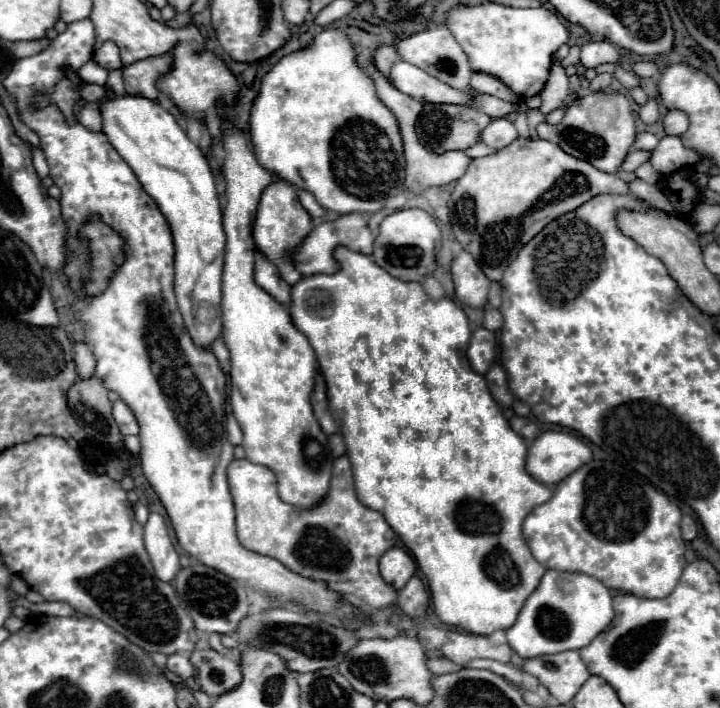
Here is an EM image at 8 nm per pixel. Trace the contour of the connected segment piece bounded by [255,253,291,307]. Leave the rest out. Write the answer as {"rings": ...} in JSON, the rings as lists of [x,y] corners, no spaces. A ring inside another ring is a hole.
{"rings":[[[261,253],[255,255],[255,283],[261,289],[265,289],[275,301],[279,301],[285,307],[291,307],[291,287],[281,279],[277,267],[265,261]]]}

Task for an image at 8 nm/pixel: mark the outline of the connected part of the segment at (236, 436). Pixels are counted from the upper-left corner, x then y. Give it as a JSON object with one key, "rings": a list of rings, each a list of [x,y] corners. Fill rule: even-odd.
{"rings":[[[231,413],[227,415],[227,437],[233,445],[241,445],[241,441],[243,441],[243,433],[241,433],[241,429]]]}

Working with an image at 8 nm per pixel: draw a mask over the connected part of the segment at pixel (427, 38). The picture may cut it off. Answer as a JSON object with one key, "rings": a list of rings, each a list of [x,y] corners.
{"rings":[[[437,25],[437,27],[427,27],[425,31],[413,33],[407,39],[397,41],[397,53],[399,53],[399,57],[403,61],[407,61],[411,65],[417,65],[419,69],[423,69],[431,77],[447,83],[453,89],[469,89],[471,67],[469,67],[469,61],[465,57],[465,51],[453,39],[453,35],[449,33],[449,29]]]}

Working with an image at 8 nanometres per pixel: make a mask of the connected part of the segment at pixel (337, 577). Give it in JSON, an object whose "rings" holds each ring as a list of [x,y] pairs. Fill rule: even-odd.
{"rings":[[[347,455],[335,459],[329,497],[311,511],[283,503],[277,495],[275,473],[265,465],[233,459],[227,467],[227,477],[237,513],[237,533],[245,549],[269,555],[303,577],[325,579],[329,589],[365,601],[373,609],[385,609],[395,603],[397,591],[379,575],[379,559],[395,545],[397,535],[385,525],[381,513],[359,503]]]}

